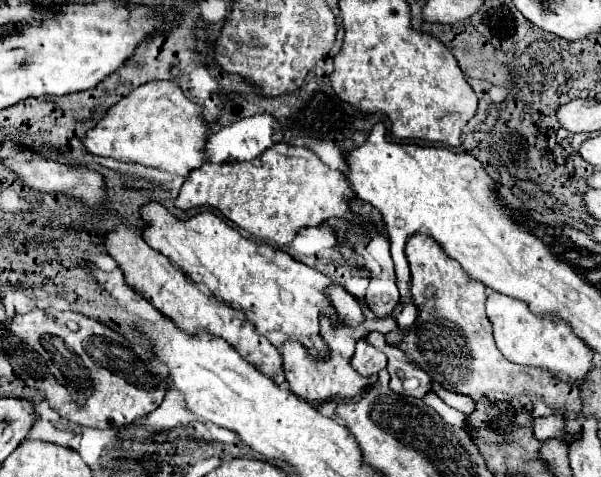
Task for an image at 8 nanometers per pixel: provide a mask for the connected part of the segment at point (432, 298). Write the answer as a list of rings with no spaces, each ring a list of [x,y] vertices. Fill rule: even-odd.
[[[416,233],[408,239],[406,259],[412,271],[410,291],[414,305],[418,307],[418,319],[410,329],[406,329],[406,339],[402,341],[400,349],[410,353],[420,369],[424,369],[442,387],[464,395],[488,397],[490,401],[514,401],[518,395],[526,395],[532,403],[540,401],[552,413],[566,415],[568,433],[574,435],[582,431],[578,421],[578,387],[556,381],[550,373],[544,373],[544,369],[510,363],[500,353],[492,337],[492,325],[484,313],[486,287],[482,283],[468,279],[462,273],[462,267],[452,261],[432,237],[422,233]]]

